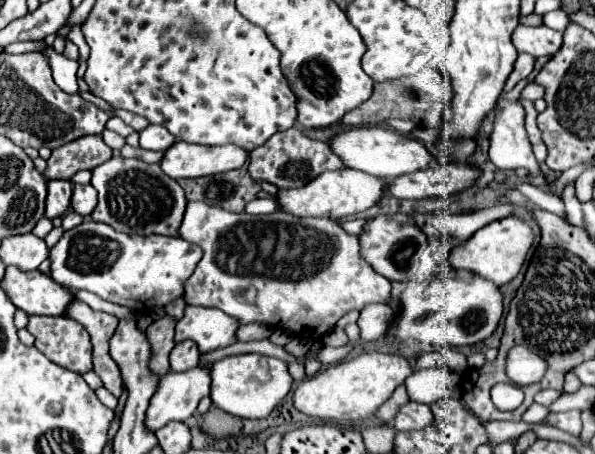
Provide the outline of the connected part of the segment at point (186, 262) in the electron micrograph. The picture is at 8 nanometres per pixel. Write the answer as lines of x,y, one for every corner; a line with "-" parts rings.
84,220
80,226
64,232
60,242
50,250
50,276
70,290
88,290
108,302
140,312
140,304
150,310
180,298
184,294
182,286
192,276
200,258
202,250
182,238
128,236
106,224

